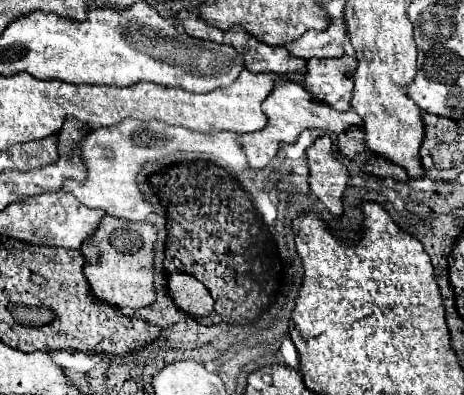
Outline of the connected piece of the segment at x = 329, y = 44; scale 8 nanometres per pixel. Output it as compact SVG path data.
M333 19L327 31L309 31L293 41L287 49L291 55L309 59L309 57L339 57L343 55L343 37L345 23L343 19Z

